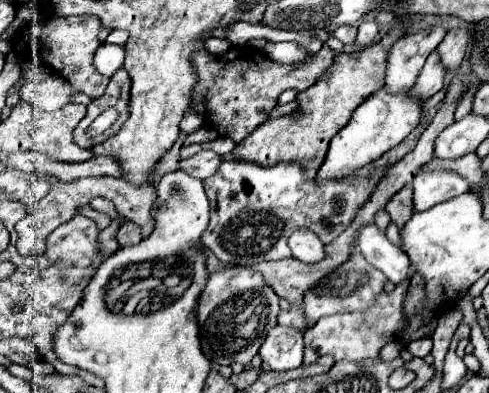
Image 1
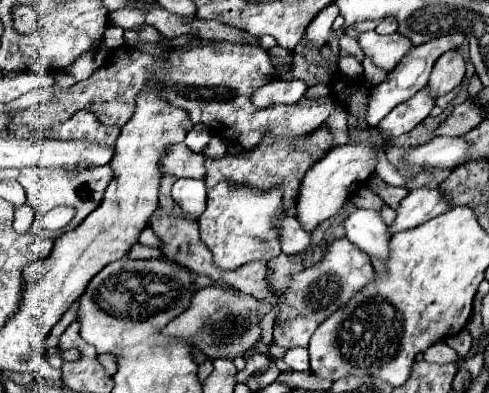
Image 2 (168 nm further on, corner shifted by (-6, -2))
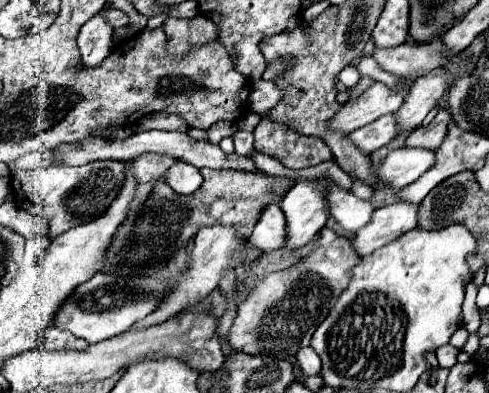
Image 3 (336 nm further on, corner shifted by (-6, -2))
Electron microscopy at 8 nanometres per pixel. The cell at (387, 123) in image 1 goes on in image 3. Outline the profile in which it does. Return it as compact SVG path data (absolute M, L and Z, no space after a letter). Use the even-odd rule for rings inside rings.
M316 181L296 183L280 201L280 209L286 217L286 251L310 243L330 217L326 189Z

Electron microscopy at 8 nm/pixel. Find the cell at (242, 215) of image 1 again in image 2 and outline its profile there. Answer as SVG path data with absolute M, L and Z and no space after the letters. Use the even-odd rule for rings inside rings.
M220 181L214 189L208 191L208 207L202 213L202 217L198 219L200 225L200 237L202 241L208 245L208 249L214 255L214 263L220 269L236 269L244 263L250 261L260 261L260 259L274 259L282 253L282 245L280 245L280 225L278 225L278 217L282 217L286 211L282 209L284 205L284 191L280 187L274 189L256 189L252 185L238 185L238 183L230 183L230 181Z

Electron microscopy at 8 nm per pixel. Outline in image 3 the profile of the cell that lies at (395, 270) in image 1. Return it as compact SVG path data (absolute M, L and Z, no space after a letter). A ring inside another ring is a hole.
M318 177L318 183L322 187L326 187L326 201L330 203L330 213L336 217L336 221L356 233L362 225L366 225L372 219L374 207L372 203L354 197L348 189L342 189L336 181L332 181L330 177Z

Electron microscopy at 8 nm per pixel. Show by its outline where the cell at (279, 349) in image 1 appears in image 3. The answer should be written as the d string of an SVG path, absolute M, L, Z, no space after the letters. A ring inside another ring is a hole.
M302 347L296 353L296 359L298 359L298 365L300 365L304 375L320 375L322 361L320 361L320 357L316 355L316 351L312 347Z

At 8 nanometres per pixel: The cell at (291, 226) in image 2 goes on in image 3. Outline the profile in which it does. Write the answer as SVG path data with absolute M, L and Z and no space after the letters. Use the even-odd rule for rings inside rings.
M272 203L262 209L260 219L250 235L250 243L254 247L260 247L262 251L276 251L284 247L284 241L286 241L284 213L280 211L278 205Z

